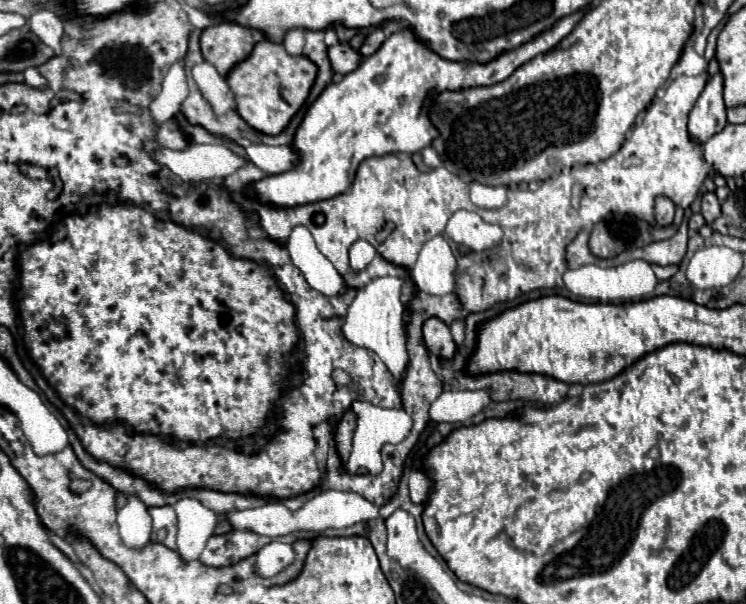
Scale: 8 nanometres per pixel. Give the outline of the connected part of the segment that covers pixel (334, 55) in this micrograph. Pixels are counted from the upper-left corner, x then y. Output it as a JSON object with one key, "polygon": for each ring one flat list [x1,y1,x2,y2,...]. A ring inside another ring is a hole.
{"polygon":[[336,44,336,46,330,46,328,48,328,58,330,58,330,64,332,64,332,70,336,74,342,74,346,76,348,72,356,70,356,66,360,64,360,54,354,52,348,44]]}

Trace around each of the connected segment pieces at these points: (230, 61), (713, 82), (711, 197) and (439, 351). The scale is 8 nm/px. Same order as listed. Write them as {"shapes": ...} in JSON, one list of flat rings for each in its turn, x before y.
{"shapes":[[[230,22,208,26,200,34,204,60,212,62,220,76,226,76,234,64,244,60,254,48,254,44,260,40,264,40,264,34,260,30,244,28]],[[718,72,708,80,694,110,690,112,688,132,696,142,704,144,726,124,728,120,726,120,726,106,724,106,724,78]],[[704,192,702,194,702,210,700,212,706,218,706,222,712,222,720,216,720,202,718,202,714,192]],[[436,316,428,318,424,322,422,332,424,332,424,342,432,354,436,354,438,358,452,358,454,356,456,344,452,340,450,328,440,318,436,318]]]}

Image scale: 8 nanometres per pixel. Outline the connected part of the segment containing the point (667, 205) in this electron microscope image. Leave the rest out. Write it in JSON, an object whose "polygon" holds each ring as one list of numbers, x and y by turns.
{"polygon":[[658,196,654,210,656,210,656,224,668,226,672,222,672,218,674,218,674,202,670,198]]}

